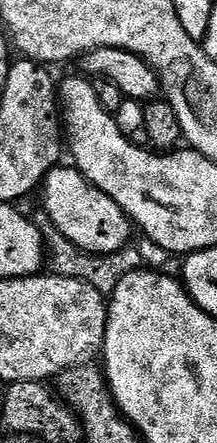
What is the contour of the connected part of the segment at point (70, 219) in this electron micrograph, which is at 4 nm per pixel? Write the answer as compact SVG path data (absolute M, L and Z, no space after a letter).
M60 164L47 173L41 183L43 204L41 210L49 214L50 220L69 241L87 254L109 254L126 247L132 240L133 223L125 211L99 191L79 169Z

